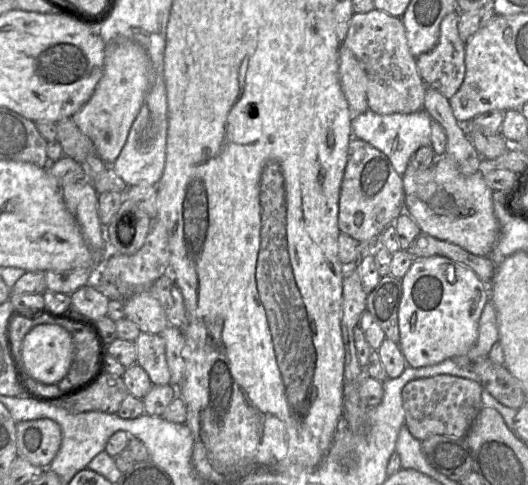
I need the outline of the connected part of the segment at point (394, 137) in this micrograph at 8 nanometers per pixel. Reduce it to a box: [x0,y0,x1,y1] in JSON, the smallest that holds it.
[351,109,433,176]

